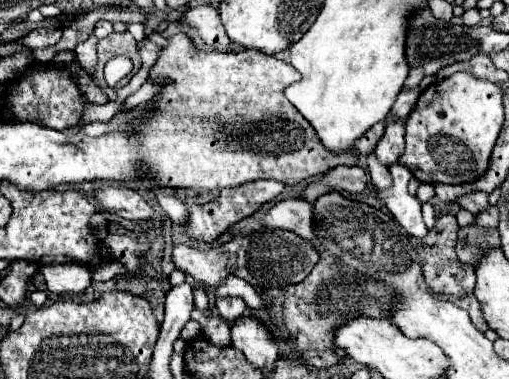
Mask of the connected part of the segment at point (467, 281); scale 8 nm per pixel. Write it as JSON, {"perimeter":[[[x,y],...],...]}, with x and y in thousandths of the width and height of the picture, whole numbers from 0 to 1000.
{"perimeter":[[[874,565],[862,570],[851,607],[839,612],[839,623],[831,628],[807,628],[807,649],[811,660],[819,660],[823,681],[827,681],[827,712],[835,728],[835,744],[843,760],[866,770],[866,776],[882,776],[894,786],[906,781],[921,781],[929,776],[933,760],[933,712],[925,702],[910,702],[894,670],[894,639],[898,639],[898,607],[902,591],[894,580],[890,565]]]}

